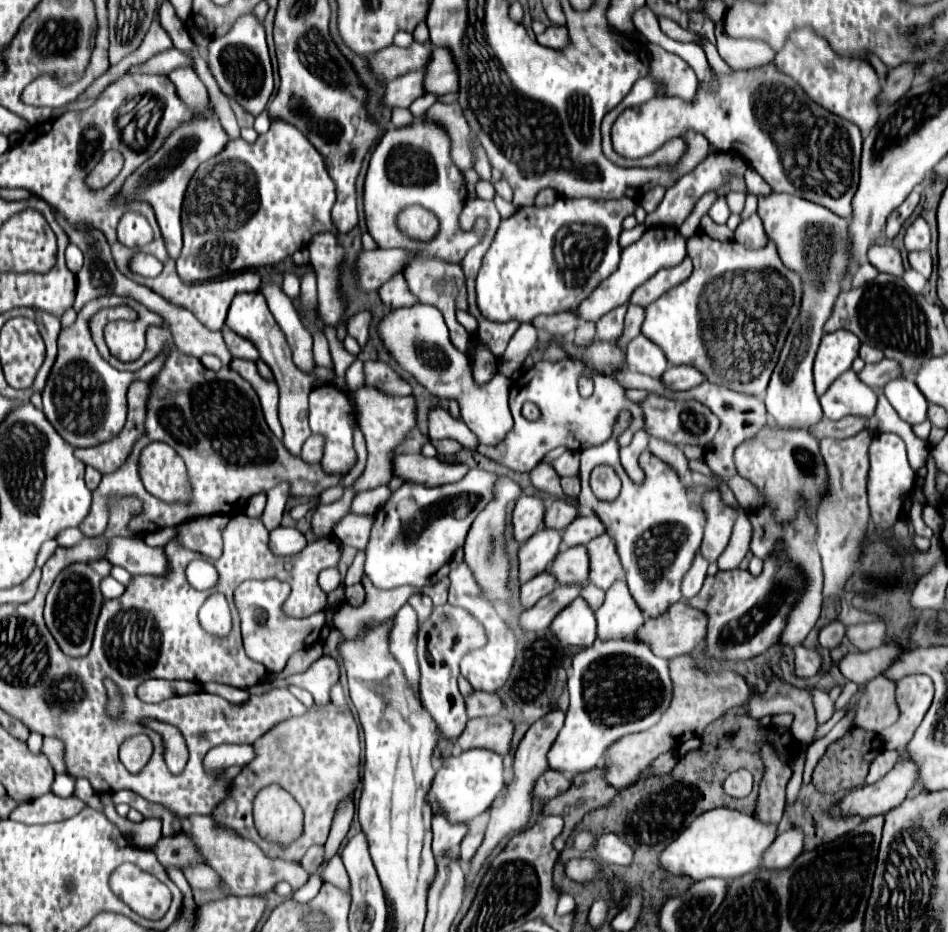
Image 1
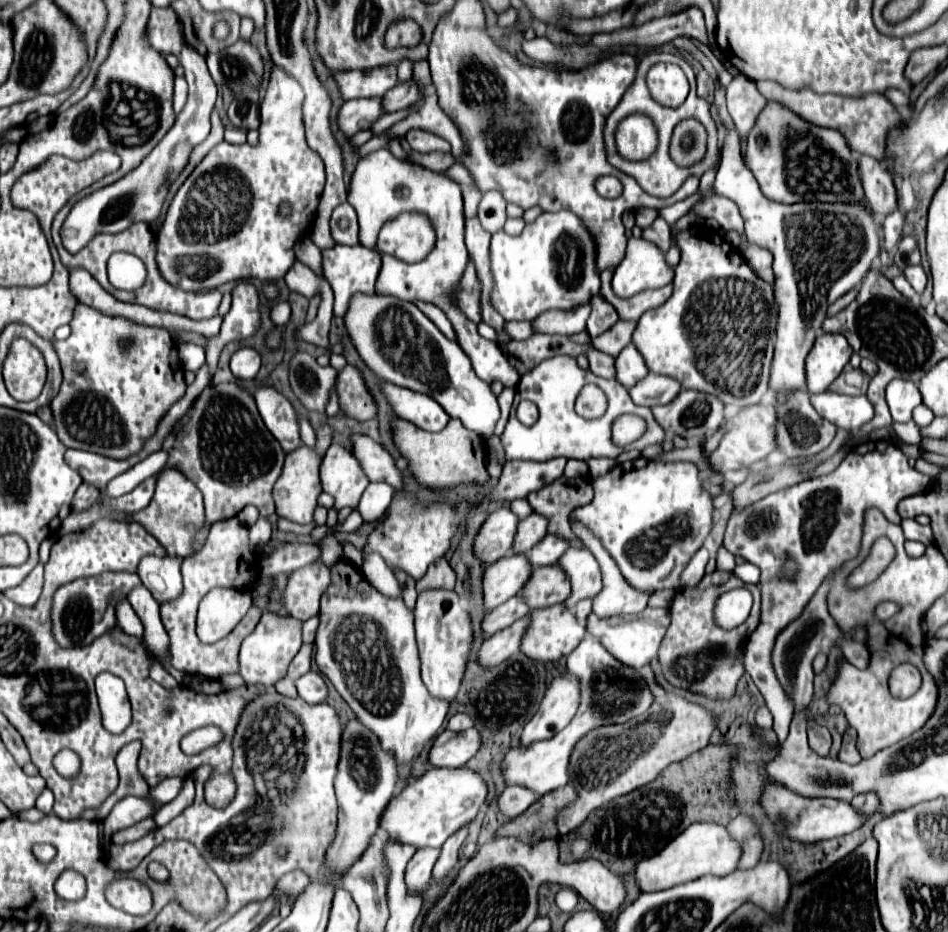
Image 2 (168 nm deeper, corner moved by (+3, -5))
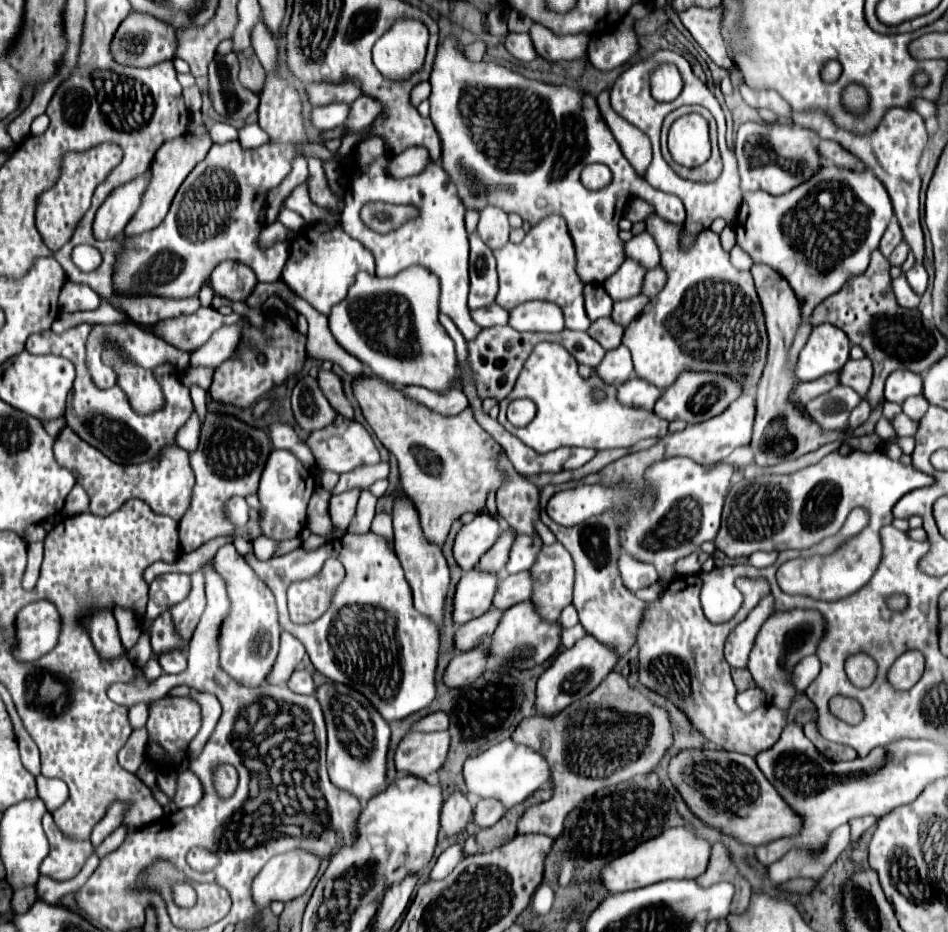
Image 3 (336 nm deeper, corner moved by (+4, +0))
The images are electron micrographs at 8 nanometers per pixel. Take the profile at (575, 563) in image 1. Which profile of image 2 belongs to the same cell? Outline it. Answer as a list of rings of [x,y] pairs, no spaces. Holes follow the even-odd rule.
[[[549,565],[535,569],[519,595],[525,599],[525,603],[529,603],[531,609],[543,609],[563,603],[569,597],[569,591],[569,581],[563,571],[555,565]]]

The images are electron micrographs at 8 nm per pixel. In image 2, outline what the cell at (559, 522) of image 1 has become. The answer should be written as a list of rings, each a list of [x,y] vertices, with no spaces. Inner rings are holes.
[[[531,513],[527,519],[519,521],[511,553],[527,555],[527,551],[545,537],[545,533],[547,533],[547,519],[537,513]]]

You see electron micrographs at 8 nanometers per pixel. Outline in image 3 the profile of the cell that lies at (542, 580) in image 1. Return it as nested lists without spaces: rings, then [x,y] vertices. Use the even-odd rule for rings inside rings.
[[[492,608],[492,610],[488,610],[484,616],[474,618],[472,622],[462,624],[462,626],[456,630],[456,648],[464,652],[464,650],[476,648],[482,640],[488,640],[488,638],[494,634],[494,630],[496,630],[502,614],[504,614],[504,610]]]

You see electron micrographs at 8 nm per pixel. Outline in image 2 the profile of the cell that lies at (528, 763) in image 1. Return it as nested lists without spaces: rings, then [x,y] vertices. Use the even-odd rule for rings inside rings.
[[[567,673],[567,675],[555,677],[545,691],[539,711],[525,725],[521,743],[527,745],[533,741],[549,739],[549,737],[557,735],[563,727],[569,725],[569,721],[577,713],[577,707],[581,703],[579,697],[581,697],[581,693],[579,693],[575,675]]]

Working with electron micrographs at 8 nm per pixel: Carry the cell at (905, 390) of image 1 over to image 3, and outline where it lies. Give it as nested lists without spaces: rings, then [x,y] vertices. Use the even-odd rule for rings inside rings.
[[[896,370],[888,376],[886,388],[884,388],[884,398],[888,402],[902,404],[906,398],[914,394],[922,394],[920,374],[912,374],[910,370]]]

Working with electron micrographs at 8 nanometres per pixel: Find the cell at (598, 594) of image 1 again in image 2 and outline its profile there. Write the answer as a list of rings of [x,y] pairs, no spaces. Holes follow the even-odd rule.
[[[583,599],[575,605],[575,617],[581,625],[585,625],[585,619],[587,619],[589,613],[591,613],[591,599]]]

